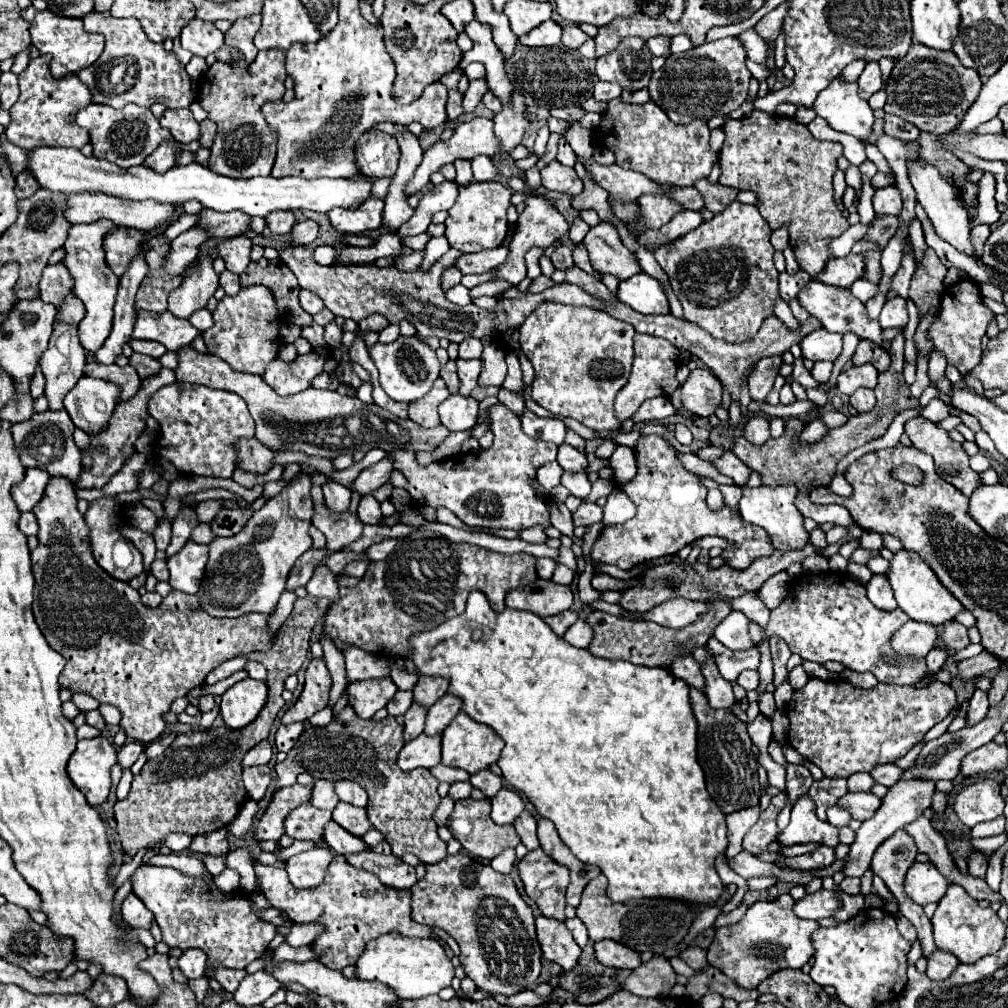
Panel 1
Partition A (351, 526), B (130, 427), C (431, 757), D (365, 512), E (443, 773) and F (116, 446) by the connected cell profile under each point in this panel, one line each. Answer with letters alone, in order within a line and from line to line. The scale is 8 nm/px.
A
B F
C
D
E

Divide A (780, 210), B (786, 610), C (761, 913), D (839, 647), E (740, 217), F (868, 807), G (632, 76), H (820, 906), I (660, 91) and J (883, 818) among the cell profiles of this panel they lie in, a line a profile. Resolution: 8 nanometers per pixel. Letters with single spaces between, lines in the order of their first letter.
A
B D
C
E
F
G
H
I
J

